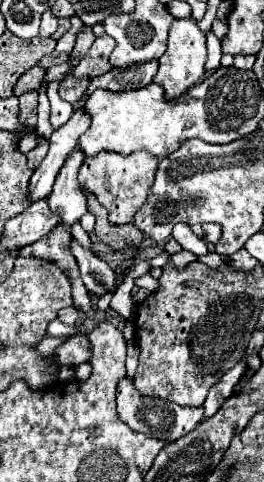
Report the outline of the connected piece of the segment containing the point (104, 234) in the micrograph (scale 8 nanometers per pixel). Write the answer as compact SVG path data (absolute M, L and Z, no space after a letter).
M82 188L82 192L84 192L86 200L88 200L88 212L92 212L96 216L96 230L94 230L94 234L106 246L110 246L112 250L124 252L130 246L138 246L140 244L140 230L136 226L132 226L132 224L112 226L108 222L108 210L104 210L104 206L98 204L96 196L90 190L84 190L84 188Z

